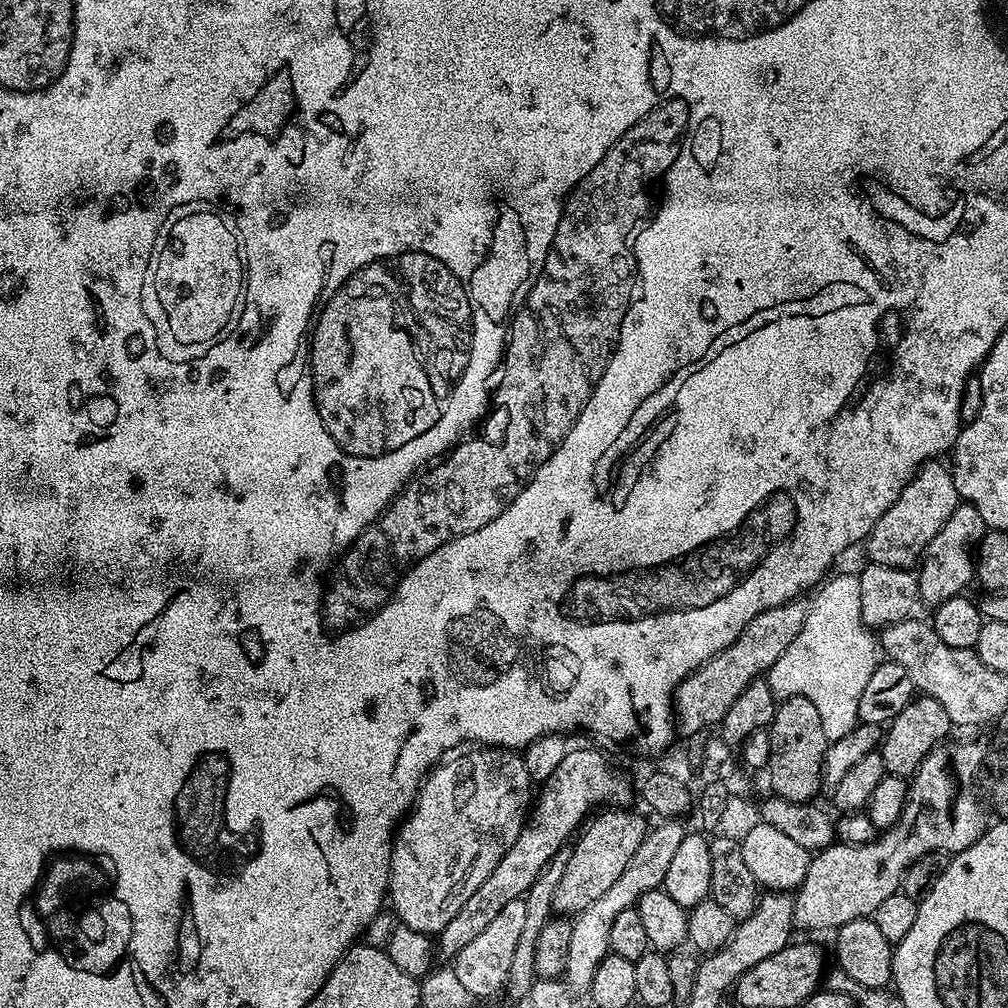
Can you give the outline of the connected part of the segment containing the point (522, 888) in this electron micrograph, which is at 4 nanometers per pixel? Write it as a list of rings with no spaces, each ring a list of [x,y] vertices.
[[[576,747],[568,751],[566,758],[562,758],[562,762],[554,769],[554,774],[550,774],[550,778],[539,785],[538,795],[514,846],[506,850],[502,862],[490,870],[490,878],[486,878],[486,882],[474,890],[474,895],[462,905],[462,910],[458,910],[458,914],[454,914],[454,918],[450,918],[449,924],[438,934],[439,955],[441,952],[448,958],[455,958],[468,943],[478,938],[478,934],[482,934],[482,930],[486,930],[486,926],[490,926],[490,921],[502,911],[506,902],[519,900],[528,893],[554,854],[566,847],[597,809],[601,806],[631,805],[628,803],[632,796],[634,800],[634,784],[622,773],[615,772],[602,753],[592,748]]]

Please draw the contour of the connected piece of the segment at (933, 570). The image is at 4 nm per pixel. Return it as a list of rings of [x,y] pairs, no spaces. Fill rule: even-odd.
[[[961,503],[946,518],[946,526],[934,534],[934,538],[926,546],[924,555],[918,565],[920,581],[920,600],[935,606],[950,598],[961,595],[964,587],[974,580],[974,553],[977,551],[980,539],[983,538],[986,525],[982,514],[974,510],[972,504]]]

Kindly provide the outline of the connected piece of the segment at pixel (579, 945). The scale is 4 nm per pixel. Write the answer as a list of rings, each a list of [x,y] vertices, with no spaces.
[[[668,818],[660,822],[657,828],[656,825],[649,827],[638,850],[634,850],[634,858],[626,862],[626,870],[622,870],[622,875],[614,881],[614,886],[610,886],[610,890],[606,890],[606,894],[602,894],[598,902],[590,902],[590,906],[586,906],[586,910],[579,912],[571,921],[570,954],[566,954],[563,979],[573,993],[587,993],[590,982],[594,982],[594,970],[598,970],[598,962],[609,956],[610,930],[614,927],[614,918],[618,918],[622,910],[635,908],[642,894],[663,885],[666,869],[686,834],[686,828],[680,823],[679,819]]]

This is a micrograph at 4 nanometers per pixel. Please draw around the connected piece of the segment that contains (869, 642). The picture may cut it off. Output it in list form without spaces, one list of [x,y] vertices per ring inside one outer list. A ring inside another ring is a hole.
[[[852,572],[834,576],[815,591],[817,600],[809,605],[806,622],[798,637],[766,674],[768,685],[777,699],[804,697],[814,703],[829,743],[844,738],[859,723],[858,703],[878,663],[875,637],[861,620],[862,586],[859,575]]]

